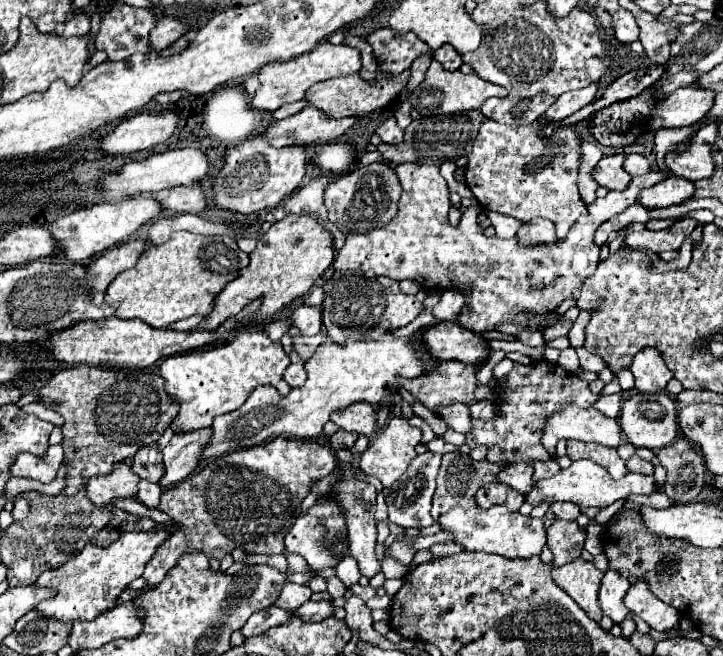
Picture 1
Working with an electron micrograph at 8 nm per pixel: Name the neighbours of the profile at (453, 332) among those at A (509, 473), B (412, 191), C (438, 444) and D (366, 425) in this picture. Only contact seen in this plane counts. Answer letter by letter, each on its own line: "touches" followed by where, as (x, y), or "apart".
A: apart
B: touches (468, 327)
C: apart
D: apart

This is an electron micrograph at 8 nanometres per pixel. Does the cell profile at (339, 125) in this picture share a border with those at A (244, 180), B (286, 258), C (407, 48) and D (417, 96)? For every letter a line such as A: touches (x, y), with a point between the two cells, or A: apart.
A: touches (282, 146)
B: apart
C: apart
D: apart

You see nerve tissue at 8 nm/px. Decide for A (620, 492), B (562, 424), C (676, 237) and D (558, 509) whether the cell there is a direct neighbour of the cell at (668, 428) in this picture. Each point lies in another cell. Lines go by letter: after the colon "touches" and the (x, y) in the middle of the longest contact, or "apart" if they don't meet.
A: apart
B: touches (620, 428)
C: apart
D: apart

